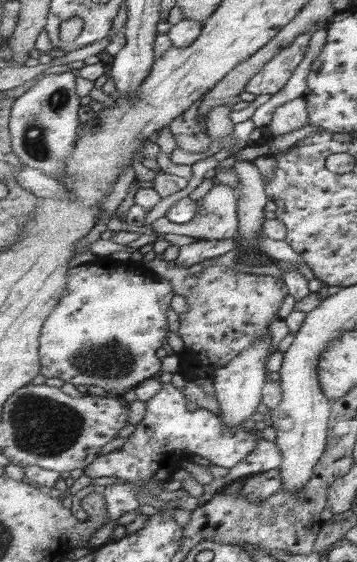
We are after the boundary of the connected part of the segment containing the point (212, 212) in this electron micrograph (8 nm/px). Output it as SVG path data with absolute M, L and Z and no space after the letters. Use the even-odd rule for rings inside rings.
M216 184L203 197L201 211L190 222L180 224L172 222L167 216L161 216L151 224L156 233L180 234L180 236L191 236L200 241L235 239L239 234L239 210L236 189L225 184Z

